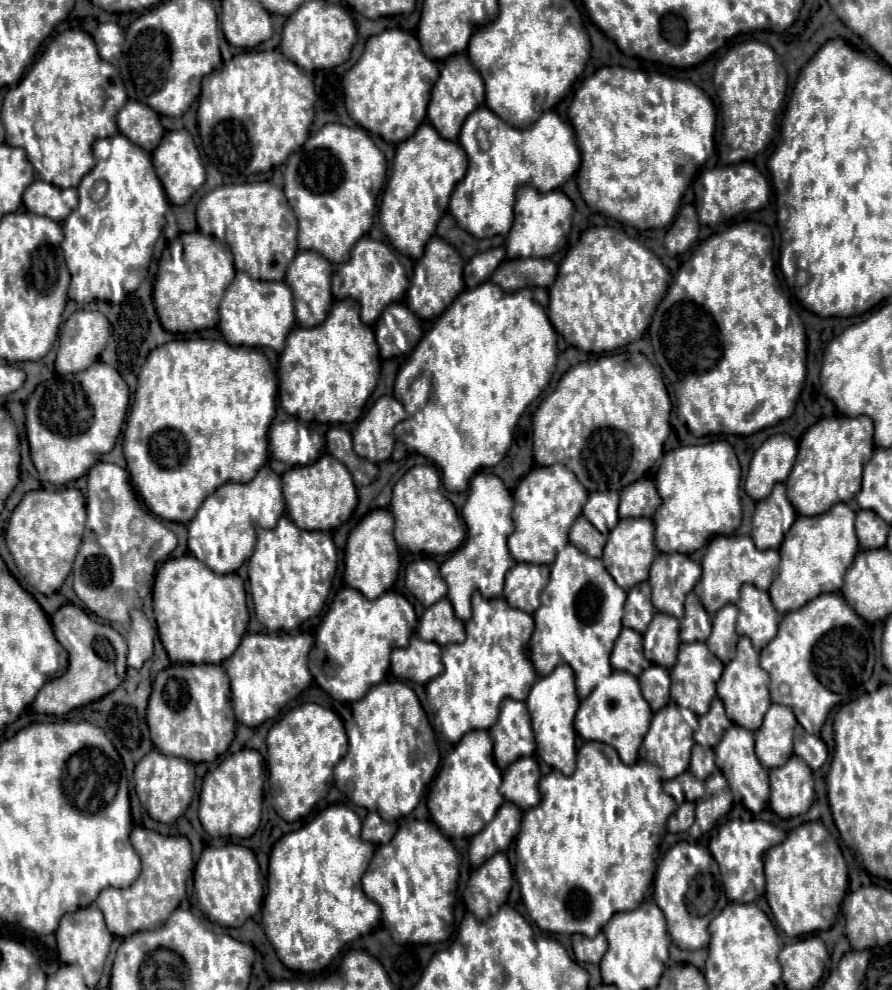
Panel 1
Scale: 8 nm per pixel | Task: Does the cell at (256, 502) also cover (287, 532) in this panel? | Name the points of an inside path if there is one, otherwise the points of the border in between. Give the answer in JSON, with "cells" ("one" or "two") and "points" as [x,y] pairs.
{"cells":"two","points":[[248,562],[254,551],[257,540],[257,533],[259,532],[259,529],[274,529],[277,526],[278,520],[285,514]]}

